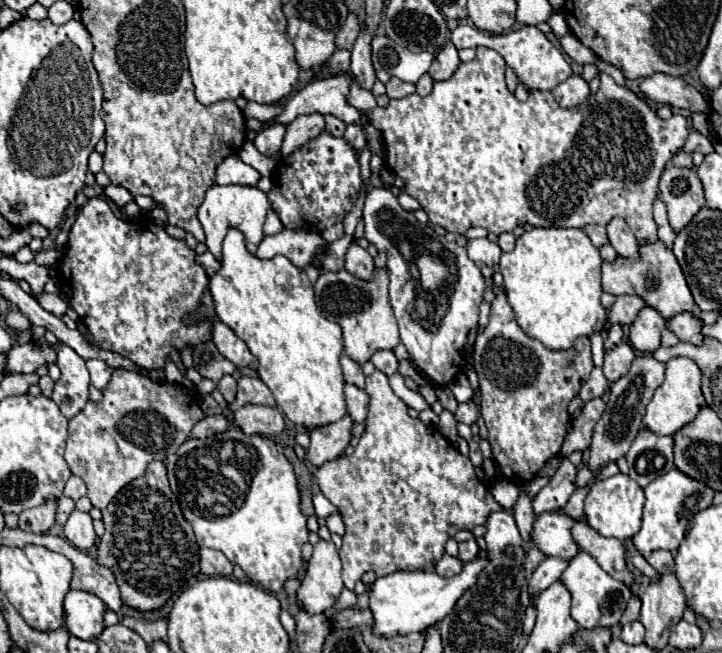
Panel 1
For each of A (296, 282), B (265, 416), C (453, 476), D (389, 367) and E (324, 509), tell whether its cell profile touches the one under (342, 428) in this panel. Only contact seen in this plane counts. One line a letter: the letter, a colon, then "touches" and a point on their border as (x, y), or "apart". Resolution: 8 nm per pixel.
A: touches (331, 422)
B: apart
C: touches (332, 459)
D: apart
E: apart

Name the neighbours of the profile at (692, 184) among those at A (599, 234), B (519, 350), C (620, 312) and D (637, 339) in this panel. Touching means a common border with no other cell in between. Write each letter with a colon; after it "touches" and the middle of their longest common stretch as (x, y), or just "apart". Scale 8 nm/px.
A: apart
B: apart
C: apart
D: apart

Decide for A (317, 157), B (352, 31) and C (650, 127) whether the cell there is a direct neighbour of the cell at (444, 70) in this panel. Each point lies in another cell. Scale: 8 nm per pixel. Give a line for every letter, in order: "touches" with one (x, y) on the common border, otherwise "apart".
A: apart
B: apart
C: touches (452, 73)

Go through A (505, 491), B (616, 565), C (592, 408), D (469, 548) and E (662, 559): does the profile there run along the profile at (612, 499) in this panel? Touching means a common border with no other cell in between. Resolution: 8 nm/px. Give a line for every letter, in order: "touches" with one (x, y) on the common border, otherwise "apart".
A: apart
B: touches (601, 534)
C: apart
D: apart
E: apart

